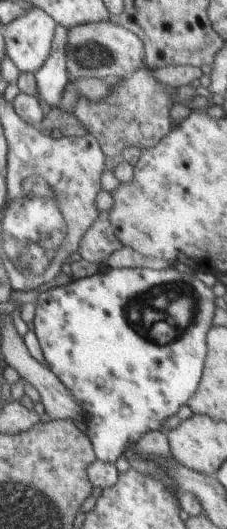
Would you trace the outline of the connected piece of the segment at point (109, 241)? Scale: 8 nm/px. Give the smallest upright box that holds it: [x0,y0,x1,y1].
[78,212,123,262]

